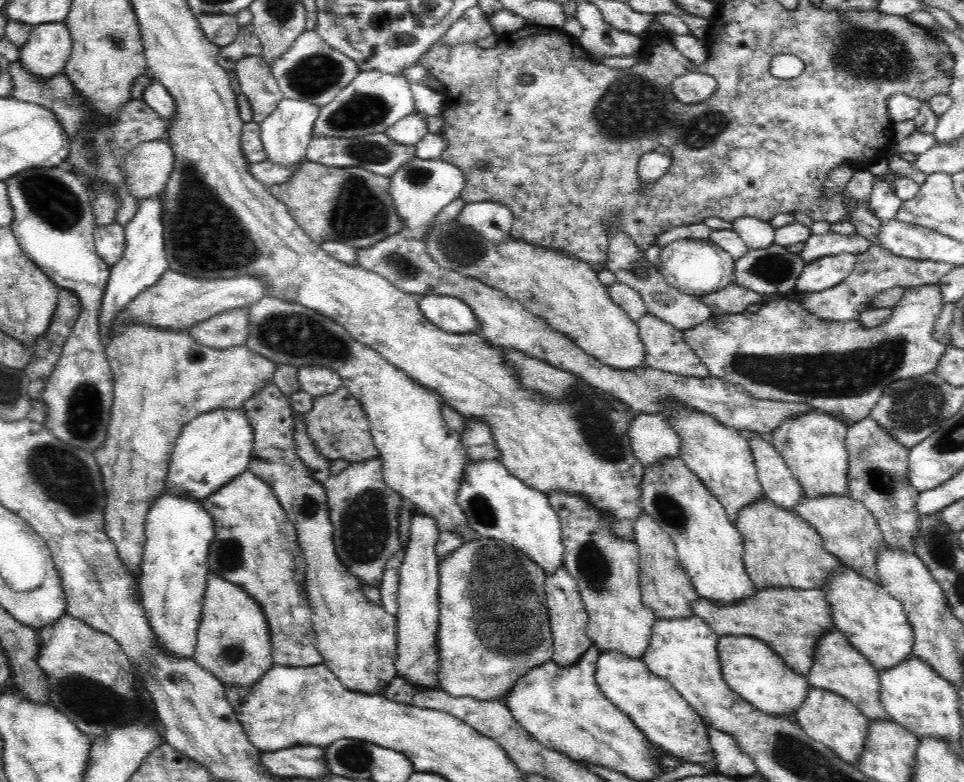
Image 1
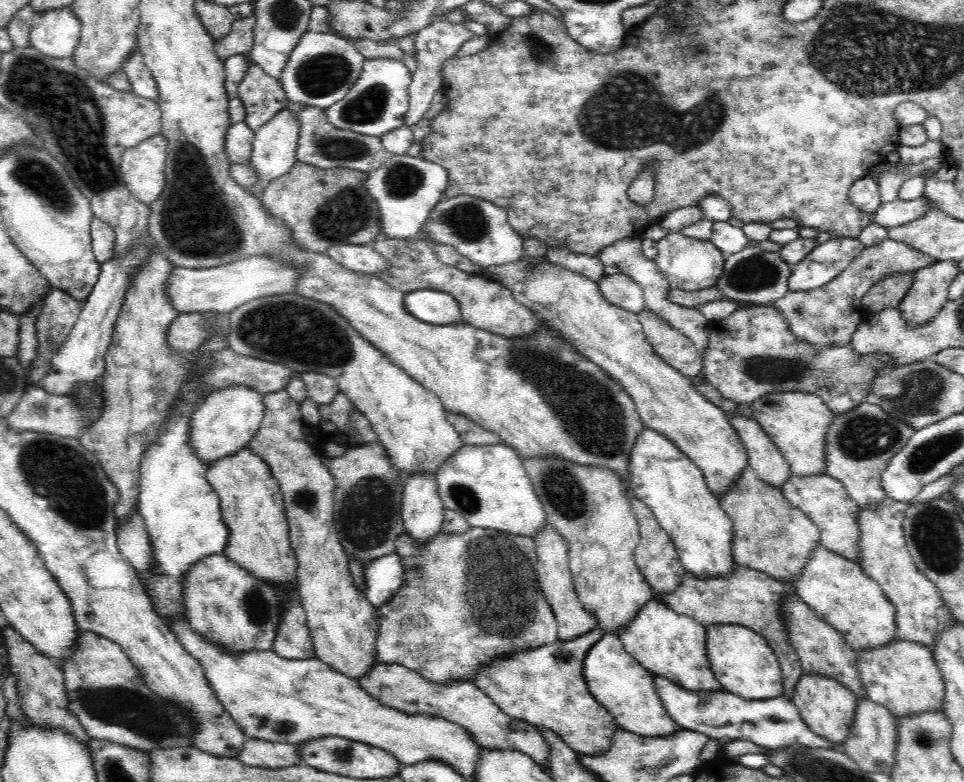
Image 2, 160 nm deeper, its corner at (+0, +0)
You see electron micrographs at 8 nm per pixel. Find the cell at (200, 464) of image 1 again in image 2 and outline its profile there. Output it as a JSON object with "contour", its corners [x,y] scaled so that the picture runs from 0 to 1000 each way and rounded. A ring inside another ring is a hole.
{"contour":[[[254,491],[232,494],[214,506],[207,522],[199,531],[196,563],[204,582],[215,595],[224,586],[243,581],[253,570],[258,570],[261,558],[268,552],[274,537],[274,508],[274,504]]]}

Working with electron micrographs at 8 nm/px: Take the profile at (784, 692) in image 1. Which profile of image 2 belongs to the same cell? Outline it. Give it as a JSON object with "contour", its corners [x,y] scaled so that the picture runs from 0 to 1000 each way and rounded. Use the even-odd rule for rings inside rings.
{"contour":[[[745,795],[730,799],[732,806],[732,840],[748,877],[770,893],[788,894],[811,889],[811,858],[797,821],[780,803]]]}

